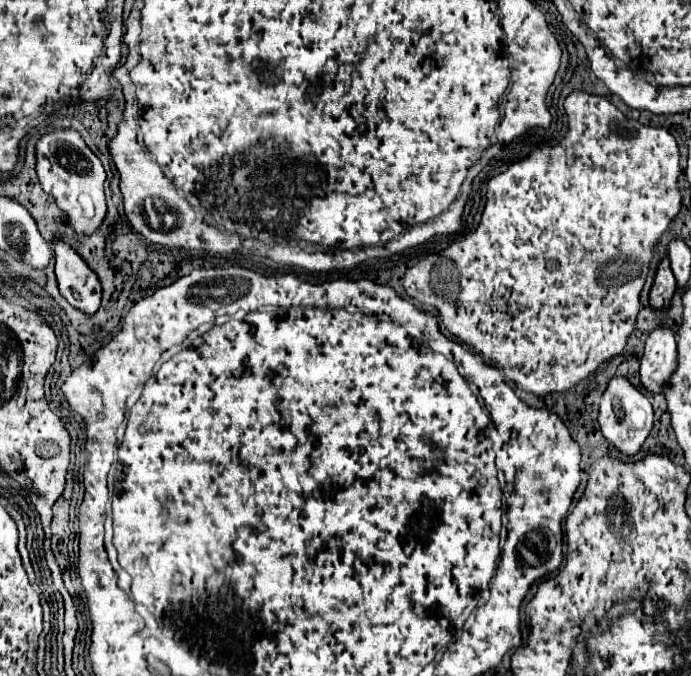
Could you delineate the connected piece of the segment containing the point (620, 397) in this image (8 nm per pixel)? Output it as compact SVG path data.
M616 377L616 379L610 379L610 383L602 395L598 423L600 423L604 439L608 441L608 445L612 449L620 451L626 457L634 457L642 449L646 437L652 431L654 411L652 411L650 399L646 395L642 395L628 379Z

